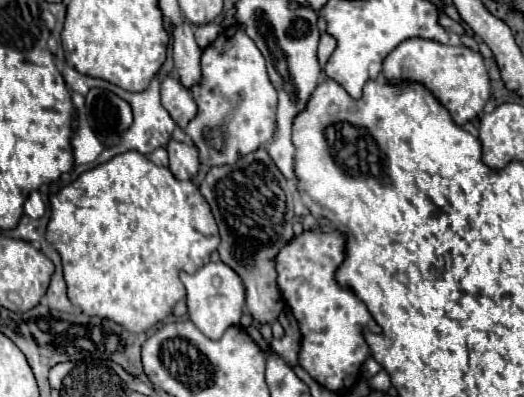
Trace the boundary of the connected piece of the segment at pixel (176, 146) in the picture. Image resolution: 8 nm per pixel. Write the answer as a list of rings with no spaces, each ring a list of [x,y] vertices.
[[[169,139],[165,149],[169,153],[169,169],[175,173],[177,179],[191,179],[191,177],[195,177],[195,173],[199,171],[197,147],[189,147],[185,143]]]

